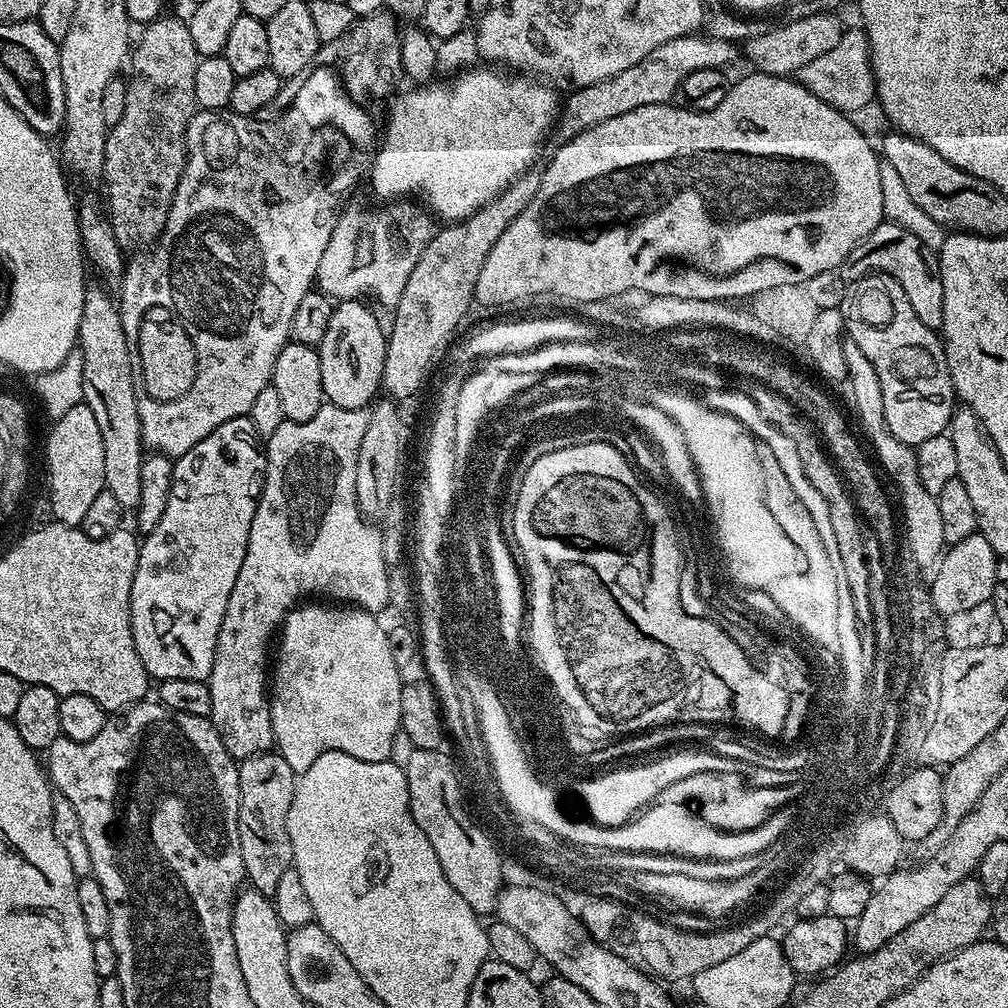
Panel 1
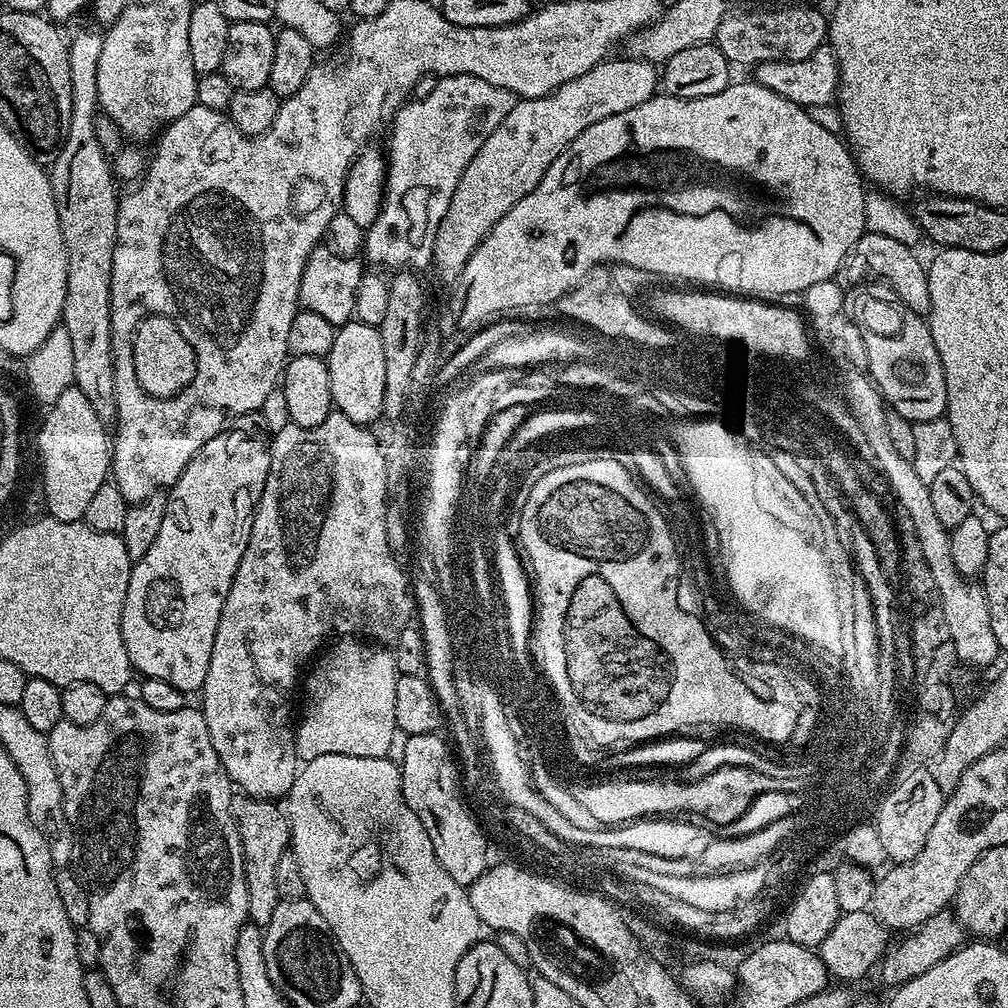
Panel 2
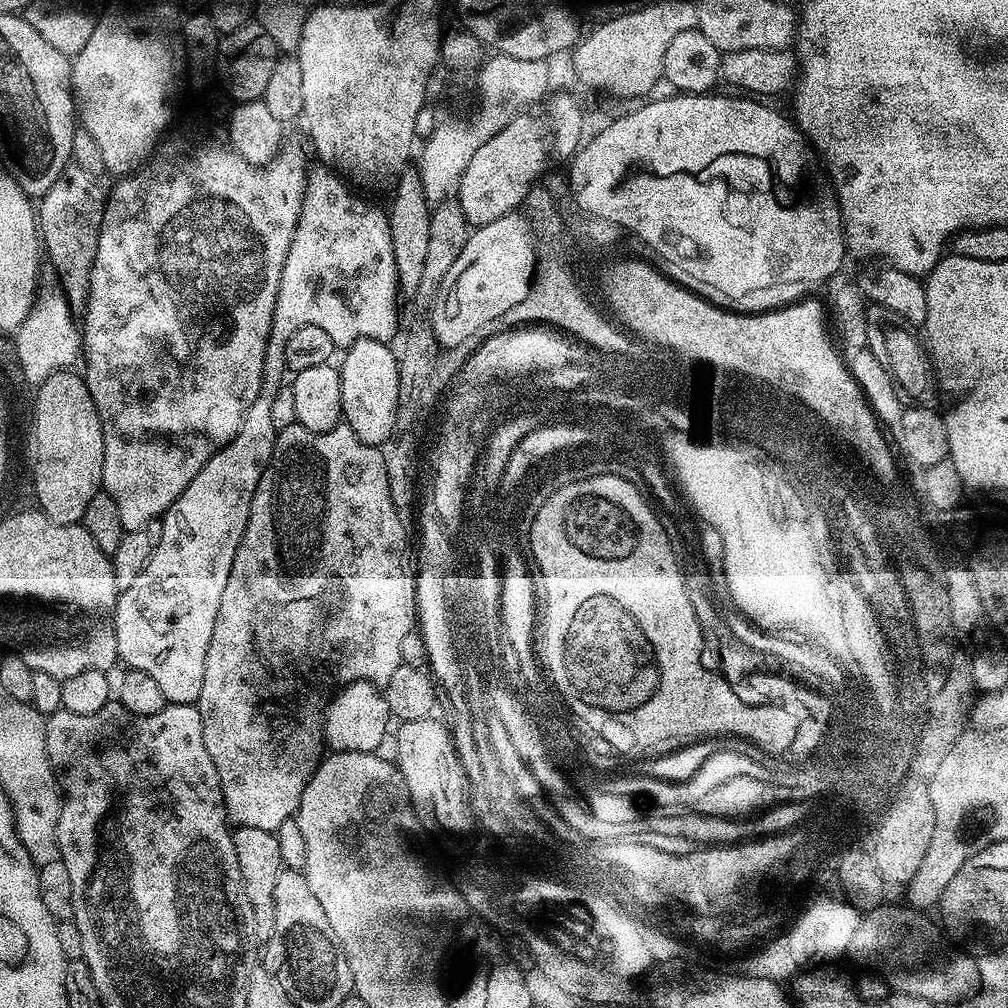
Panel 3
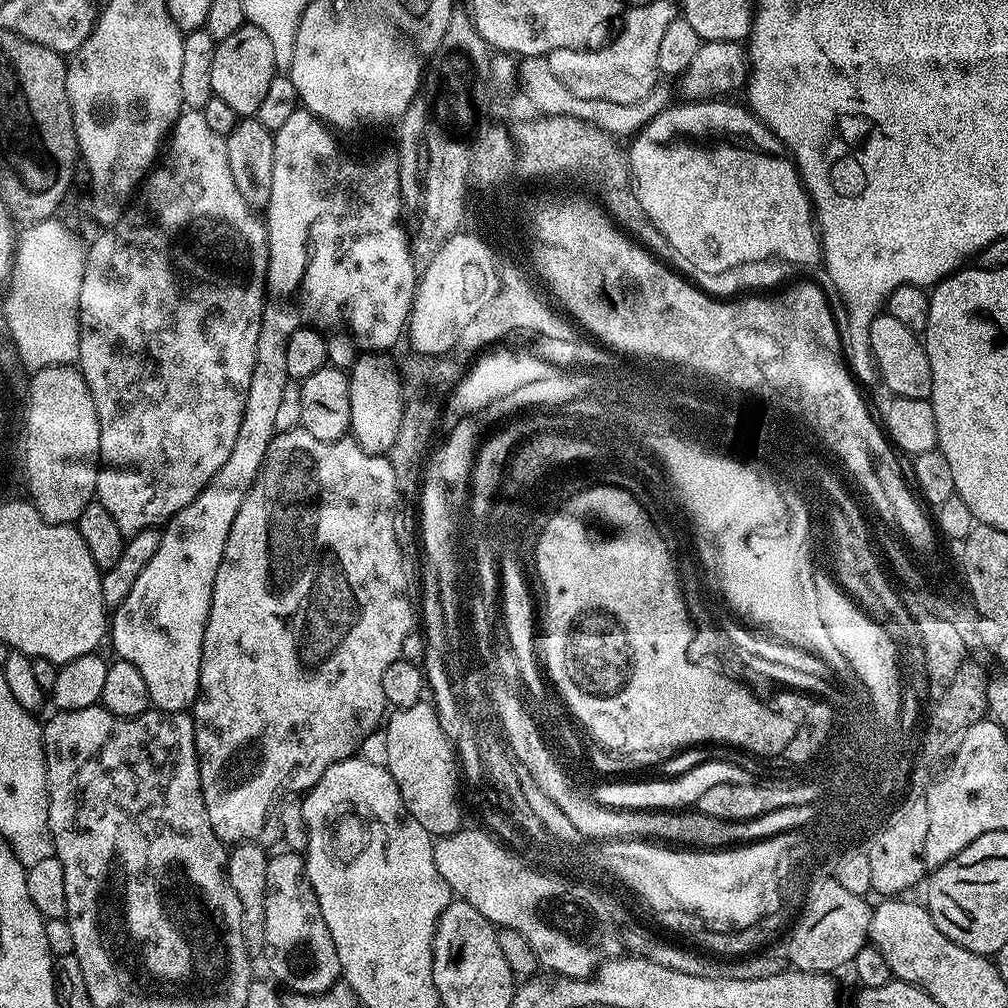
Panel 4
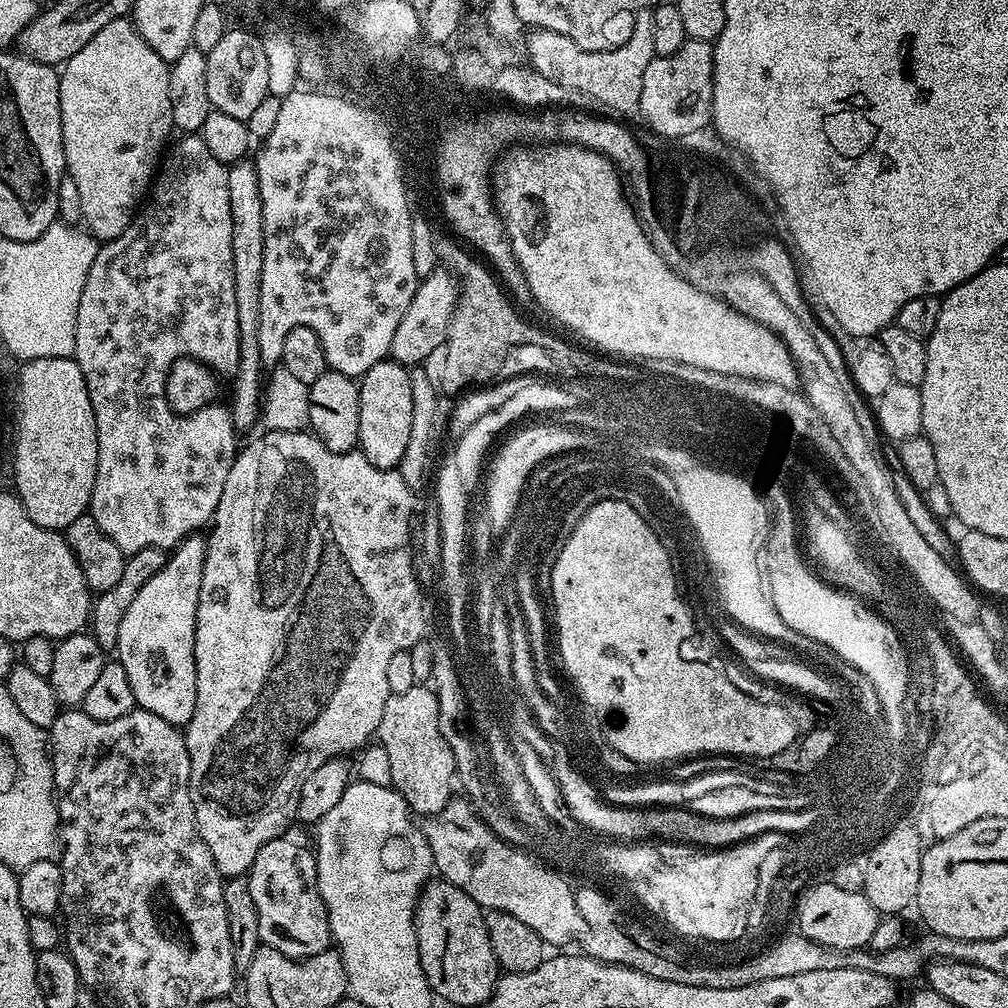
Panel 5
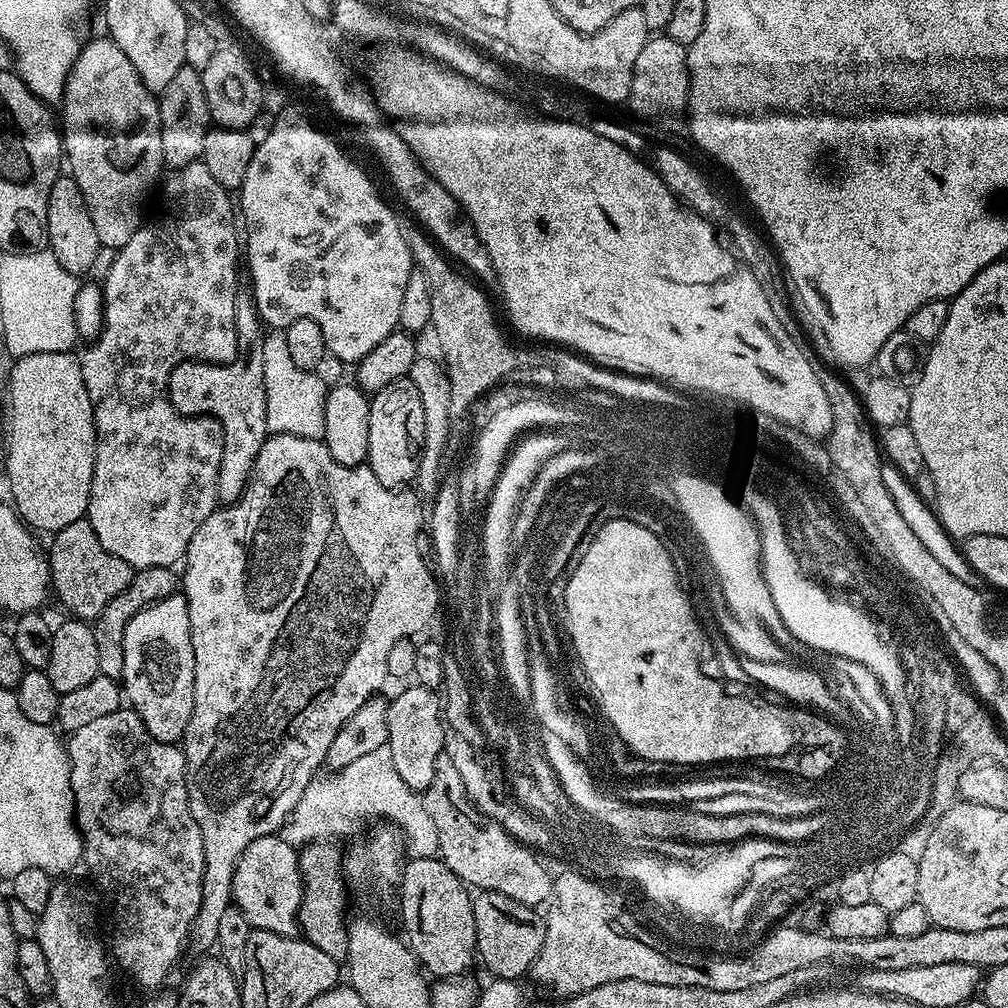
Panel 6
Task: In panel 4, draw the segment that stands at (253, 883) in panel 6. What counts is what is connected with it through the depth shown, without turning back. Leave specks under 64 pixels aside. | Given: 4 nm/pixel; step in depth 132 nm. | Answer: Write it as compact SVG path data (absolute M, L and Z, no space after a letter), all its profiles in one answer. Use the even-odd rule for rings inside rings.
M280 850L277 856L273 855L269 859L266 866L266 890L264 891L264 901L266 902L266 961L268 960L269 970L285 984L285 989L302 994L318 994L330 990L330 986L334 986L341 979L342 973L338 962L338 950L334 950L334 938L330 938L330 926L326 926L326 918L322 918L322 906L318 906L318 898L310 886L310 878L304 862L305 857L301 853Z

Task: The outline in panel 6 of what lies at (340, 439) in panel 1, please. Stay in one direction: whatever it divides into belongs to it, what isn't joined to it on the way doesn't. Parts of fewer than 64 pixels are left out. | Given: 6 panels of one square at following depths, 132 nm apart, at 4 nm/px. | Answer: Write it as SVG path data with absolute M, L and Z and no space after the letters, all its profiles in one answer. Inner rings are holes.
M279 434L269 435L268 441L258 450L256 464L252 468L252 477L248 485L244 487L244 493L240 499L231 506L217 507L216 511L209 514L206 522L194 530L194 538L190 538L190 546L184 554L182 569L182 594L188 599L188 613L190 614L190 642L194 646L194 710L190 714L190 722L186 726L186 734L182 741L184 759L188 762L188 773L186 774L186 790L190 802L190 814L194 822L198 822L198 830L202 830L202 850L204 851L204 873L202 874L202 906L198 908L198 914L192 919L192 931L190 933L190 948L196 954L208 954L216 948L218 938L218 921L223 917L225 910L232 904L232 883L234 882L234 870L238 866L238 858L254 842L263 836L271 836L279 833L280 829L288 823L292 812L298 806L298 798L306 790L306 786L312 777L317 775L319 764L326 761L326 750L330 750L330 742L338 735L338 730L362 706L381 691L384 683L389 683L390 677L386 658L390 655L390 649L398 642L419 637L429 627L435 618L435 610L438 608L436 601L442 597L442 588L436 585L428 564L424 561L424 552L420 549L420 532L416 528L408 526L425 525L426 514L423 510L416 512L404 512L403 493L395 489L382 486L378 478L374 476L374 470L367 466L351 468L342 466L342 462L334 462L330 458L330 450L325 446L323 439L311 440L310 438L298 438L297 436L282 436ZM318 474L326 474L326 480L332 482L332 496L338 502L344 496L344 508L336 508L342 518L342 530L344 532L300 532L300 522L294 522L294 502L296 502L296 514L300 514L300 504L322 504L322 500L316 498L316 494L310 494L306 498L306 490L302 488L302 496L298 494L298 482L300 478L316 478ZM350 498L358 502L358 528L352 528L352 510L346 506Z

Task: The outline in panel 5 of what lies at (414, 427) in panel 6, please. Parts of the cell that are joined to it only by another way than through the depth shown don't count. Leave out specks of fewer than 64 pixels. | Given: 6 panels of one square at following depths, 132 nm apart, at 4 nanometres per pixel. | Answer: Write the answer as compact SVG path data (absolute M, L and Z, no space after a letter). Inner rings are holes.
M391 358L379 360L377 364L370 366L370 370L366 370L364 376L359 377L360 397L358 398L358 406L360 407L360 413L358 414L358 438L360 443L358 448L374 466L399 469L402 462L402 454L406 454L406 445L410 442L410 418L414 414L414 398L410 391L411 381L411 371L405 365Z

